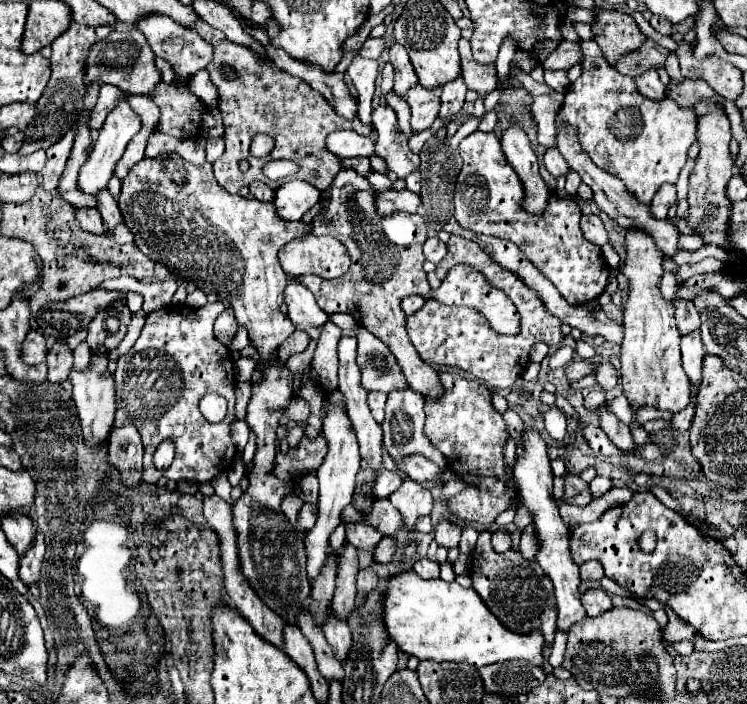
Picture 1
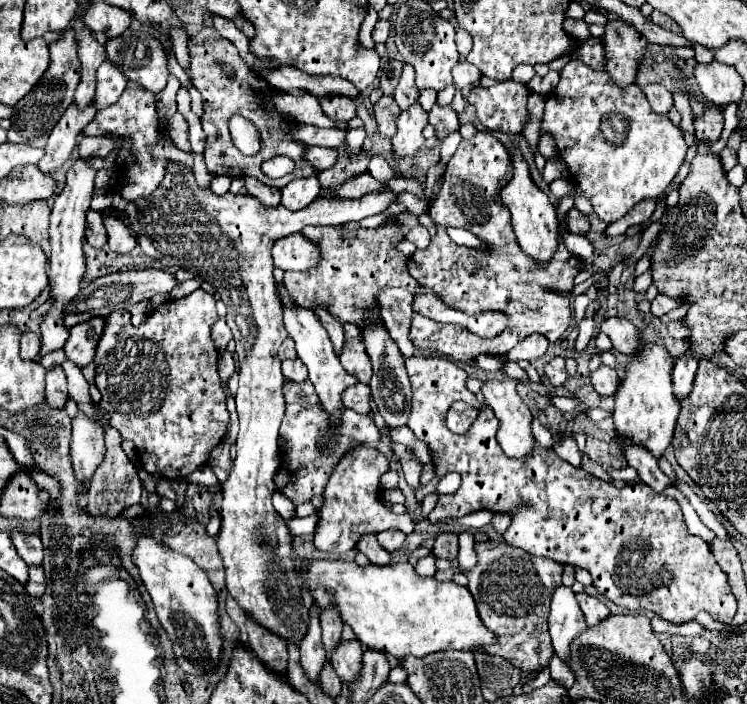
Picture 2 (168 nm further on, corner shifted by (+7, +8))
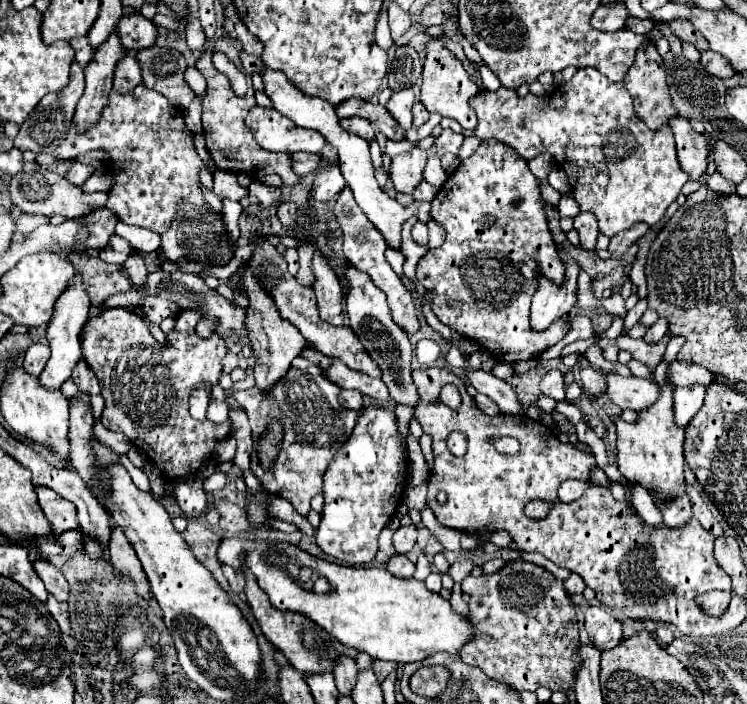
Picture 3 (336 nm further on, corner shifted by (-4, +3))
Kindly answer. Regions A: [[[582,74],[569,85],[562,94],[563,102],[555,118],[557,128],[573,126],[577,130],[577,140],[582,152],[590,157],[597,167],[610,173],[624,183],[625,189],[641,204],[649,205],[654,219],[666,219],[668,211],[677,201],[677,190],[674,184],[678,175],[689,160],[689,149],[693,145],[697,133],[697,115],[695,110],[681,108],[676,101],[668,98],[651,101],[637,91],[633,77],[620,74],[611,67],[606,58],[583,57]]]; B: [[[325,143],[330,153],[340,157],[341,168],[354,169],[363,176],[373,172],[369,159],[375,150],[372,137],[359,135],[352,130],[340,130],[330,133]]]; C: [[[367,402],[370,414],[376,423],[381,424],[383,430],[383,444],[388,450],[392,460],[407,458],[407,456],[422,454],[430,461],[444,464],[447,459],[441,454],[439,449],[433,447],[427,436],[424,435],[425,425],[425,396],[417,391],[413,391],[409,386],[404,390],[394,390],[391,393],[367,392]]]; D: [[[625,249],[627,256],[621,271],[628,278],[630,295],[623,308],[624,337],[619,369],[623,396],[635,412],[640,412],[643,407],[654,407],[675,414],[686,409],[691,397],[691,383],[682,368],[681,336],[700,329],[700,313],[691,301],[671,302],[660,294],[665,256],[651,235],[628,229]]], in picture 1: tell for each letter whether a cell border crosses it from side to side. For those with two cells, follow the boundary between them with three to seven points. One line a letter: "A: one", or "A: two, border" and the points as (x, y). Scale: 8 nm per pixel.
A: two, border (673, 184), (664, 183), (653, 195), (649, 204)
B: two, border (368, 158), (354, 156), (341, 159)
C: two, border (387, 394), (384, 418), (380, 423)
D: two, border (673, 302), (675, 325), (681, 335)

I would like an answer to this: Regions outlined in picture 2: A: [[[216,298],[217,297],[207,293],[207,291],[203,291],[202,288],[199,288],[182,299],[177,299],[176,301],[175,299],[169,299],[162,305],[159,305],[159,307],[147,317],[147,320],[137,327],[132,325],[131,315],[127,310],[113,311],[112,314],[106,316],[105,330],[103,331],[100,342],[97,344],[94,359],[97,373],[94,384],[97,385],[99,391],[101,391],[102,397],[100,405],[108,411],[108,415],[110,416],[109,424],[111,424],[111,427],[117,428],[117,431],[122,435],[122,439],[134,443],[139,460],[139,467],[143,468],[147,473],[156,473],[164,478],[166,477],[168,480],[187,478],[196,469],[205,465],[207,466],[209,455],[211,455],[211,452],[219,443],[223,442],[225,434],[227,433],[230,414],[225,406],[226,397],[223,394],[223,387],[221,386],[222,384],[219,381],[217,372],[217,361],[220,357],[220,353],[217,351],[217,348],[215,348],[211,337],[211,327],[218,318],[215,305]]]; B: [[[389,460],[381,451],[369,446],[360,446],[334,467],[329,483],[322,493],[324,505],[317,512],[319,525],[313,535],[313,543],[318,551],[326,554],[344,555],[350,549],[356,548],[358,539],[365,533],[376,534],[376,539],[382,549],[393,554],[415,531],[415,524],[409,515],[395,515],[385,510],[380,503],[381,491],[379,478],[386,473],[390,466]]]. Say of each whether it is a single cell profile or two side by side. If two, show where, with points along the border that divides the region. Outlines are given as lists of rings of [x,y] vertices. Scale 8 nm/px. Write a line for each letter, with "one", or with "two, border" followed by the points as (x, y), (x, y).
A: one
B: two, border (375, 533), (387, 528), (394, 528), (401, 530), (407, 536)

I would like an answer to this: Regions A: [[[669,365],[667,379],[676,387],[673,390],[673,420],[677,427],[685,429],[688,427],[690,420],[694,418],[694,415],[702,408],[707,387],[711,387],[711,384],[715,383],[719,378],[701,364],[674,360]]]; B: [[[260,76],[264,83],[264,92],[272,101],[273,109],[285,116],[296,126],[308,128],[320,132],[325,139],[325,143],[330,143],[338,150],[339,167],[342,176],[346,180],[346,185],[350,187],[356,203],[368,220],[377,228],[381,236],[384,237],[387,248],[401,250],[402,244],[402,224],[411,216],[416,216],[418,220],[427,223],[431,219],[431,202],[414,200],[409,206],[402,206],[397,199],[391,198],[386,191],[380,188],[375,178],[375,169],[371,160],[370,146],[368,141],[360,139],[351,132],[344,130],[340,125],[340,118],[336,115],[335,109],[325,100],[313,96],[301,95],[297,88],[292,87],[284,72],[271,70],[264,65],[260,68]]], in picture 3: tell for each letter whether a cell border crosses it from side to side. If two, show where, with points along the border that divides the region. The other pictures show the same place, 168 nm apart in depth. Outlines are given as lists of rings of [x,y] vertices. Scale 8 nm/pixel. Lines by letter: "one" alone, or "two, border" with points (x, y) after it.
A: two, border (676, 387), (690, 387), (696, 384), (706, 387)
B: one

